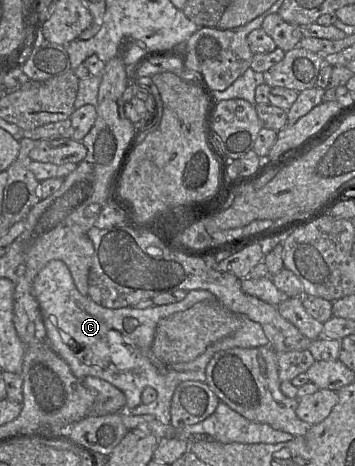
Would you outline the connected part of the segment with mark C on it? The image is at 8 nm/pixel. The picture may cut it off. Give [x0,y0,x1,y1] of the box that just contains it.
[33,260,269,425]

